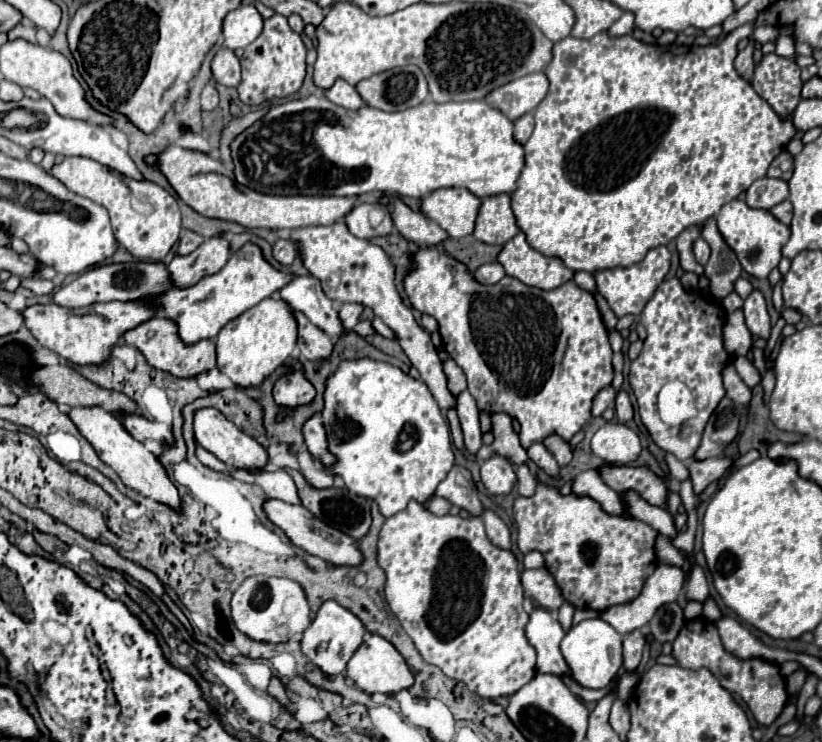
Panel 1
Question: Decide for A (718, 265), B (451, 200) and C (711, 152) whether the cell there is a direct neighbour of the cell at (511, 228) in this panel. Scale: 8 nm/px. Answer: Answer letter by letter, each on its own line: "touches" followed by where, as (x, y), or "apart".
A: apart
B: touches (477, 217)
C: touches (514, 214)

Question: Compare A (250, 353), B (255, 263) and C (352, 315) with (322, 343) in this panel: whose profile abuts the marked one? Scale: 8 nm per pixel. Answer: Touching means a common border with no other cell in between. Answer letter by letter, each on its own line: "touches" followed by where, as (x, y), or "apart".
A: touches (297, 331)
B: apart
C: apart

